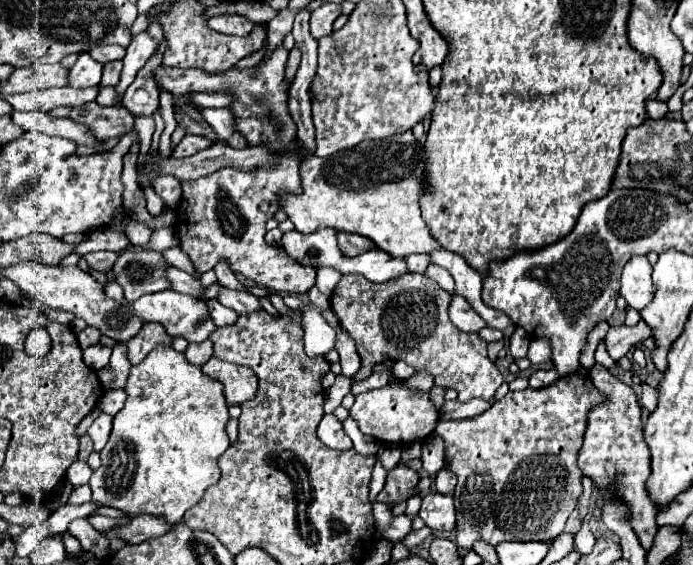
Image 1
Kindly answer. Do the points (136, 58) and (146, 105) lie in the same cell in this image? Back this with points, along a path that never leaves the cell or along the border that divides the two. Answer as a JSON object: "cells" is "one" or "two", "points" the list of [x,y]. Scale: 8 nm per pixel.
{"cells":"two","points":[[122,97],[137,78],[137,73],[155,55],[156,50],[159,48],[159,43]]}

